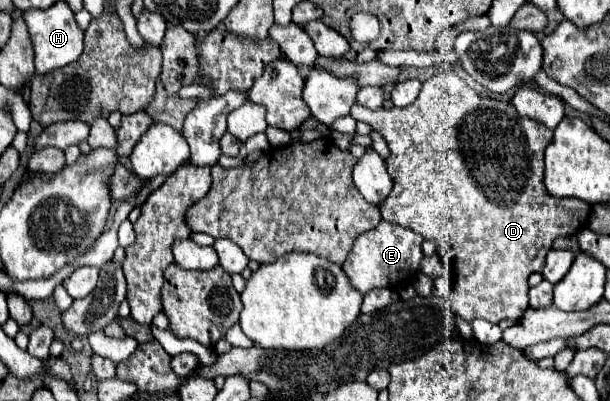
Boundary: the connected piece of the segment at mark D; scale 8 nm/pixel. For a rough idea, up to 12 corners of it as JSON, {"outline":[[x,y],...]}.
{"outline":[[455,72],[361,110],[383,220],[437,244],[467,322],[519,320],[589,204],[551,198],[553,132]]}

